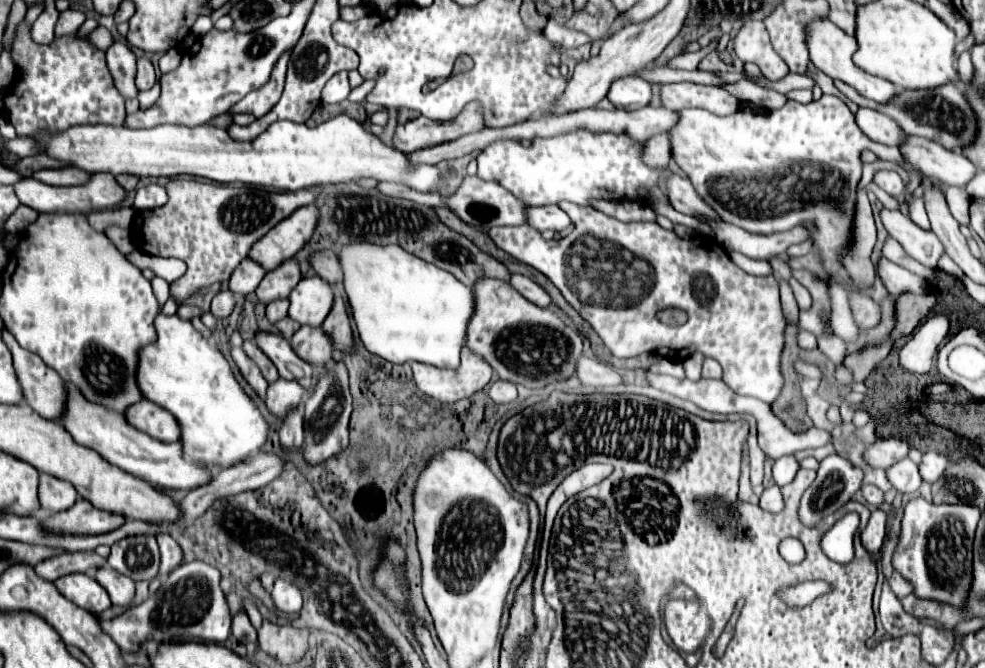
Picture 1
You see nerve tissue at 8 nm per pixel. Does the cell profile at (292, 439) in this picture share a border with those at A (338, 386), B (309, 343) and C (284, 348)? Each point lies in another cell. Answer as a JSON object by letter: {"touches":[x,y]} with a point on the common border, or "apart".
{"A":{"touches":[303,424]},"B":"apart","C":"apart"}

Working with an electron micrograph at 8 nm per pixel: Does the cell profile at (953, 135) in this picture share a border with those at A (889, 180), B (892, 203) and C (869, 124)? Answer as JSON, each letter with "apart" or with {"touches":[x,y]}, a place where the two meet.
{"A":"apart","B":"apart","C":{"touches":[885,115]}}

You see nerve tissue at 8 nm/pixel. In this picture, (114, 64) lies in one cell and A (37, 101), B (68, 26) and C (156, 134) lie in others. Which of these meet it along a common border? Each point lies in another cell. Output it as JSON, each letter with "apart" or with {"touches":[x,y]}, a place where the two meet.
{"A":{"touches":[112,78]},"B":"apart","C":"apart"}

